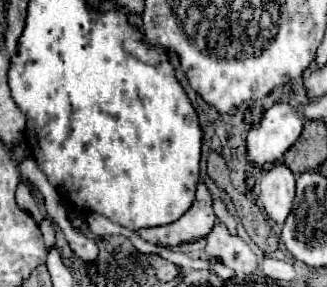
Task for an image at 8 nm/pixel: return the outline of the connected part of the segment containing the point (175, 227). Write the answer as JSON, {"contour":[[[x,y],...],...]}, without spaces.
{"contour":[[[200,182],[196,190],[196,200],[182,218],[164,226],[142,228],[138,230],[138,234],[156,246],[176,246],[210,234],[214,224],[216,224],[216,216],[212,210],[212,196],[206,184]]]}

